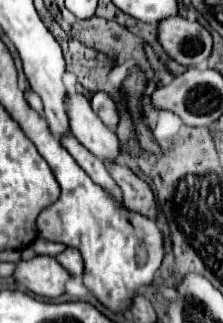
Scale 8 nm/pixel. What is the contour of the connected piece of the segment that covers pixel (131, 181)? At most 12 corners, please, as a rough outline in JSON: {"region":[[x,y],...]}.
{"region":[[123,163],[109,173],[133,211],[155,219],[157,205],[149,185]]}

